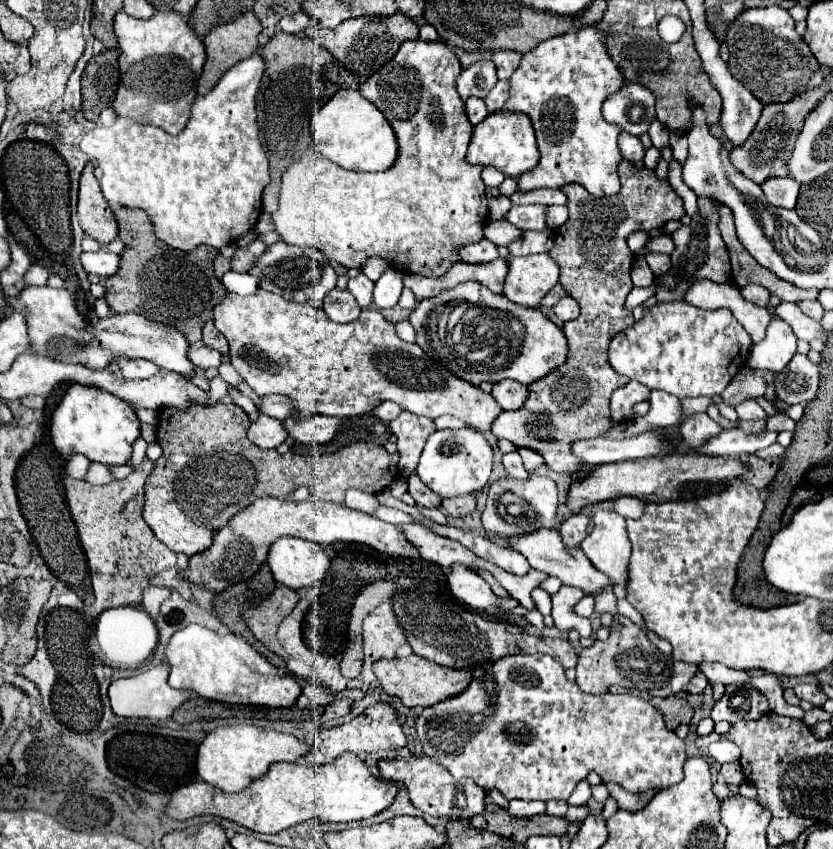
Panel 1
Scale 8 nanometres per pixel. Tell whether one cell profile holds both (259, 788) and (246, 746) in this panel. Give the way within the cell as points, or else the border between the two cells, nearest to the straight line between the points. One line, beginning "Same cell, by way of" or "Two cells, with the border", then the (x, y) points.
Two cells, with the border (218, 787), (218, 789), (226, 793), (237, 793), (245, 789), (254, 779), (265, 775), (265, 772), (268, 771), (268, 767), (272, 763), (293, 763)

